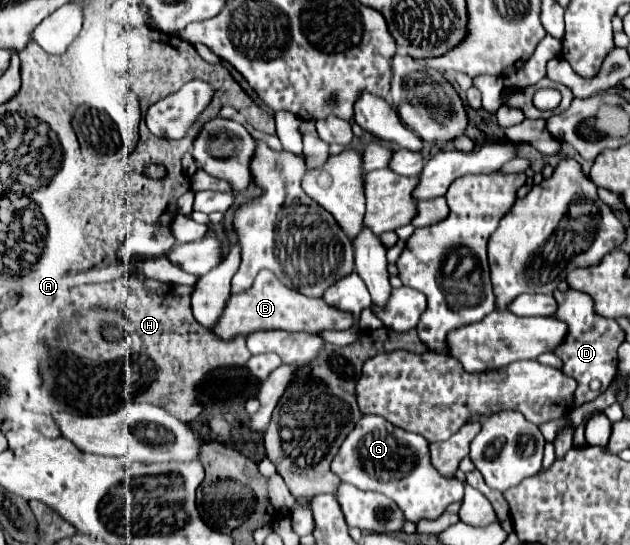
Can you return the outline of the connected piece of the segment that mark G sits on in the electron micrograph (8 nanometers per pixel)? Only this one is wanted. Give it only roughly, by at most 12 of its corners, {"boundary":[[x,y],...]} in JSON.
{"boundary":[[379,415],[347,435],[331,471],[417,523],[463,499],[429,443]]}

